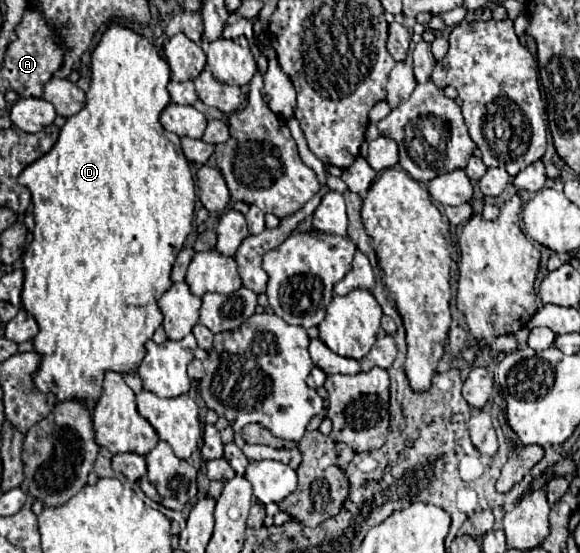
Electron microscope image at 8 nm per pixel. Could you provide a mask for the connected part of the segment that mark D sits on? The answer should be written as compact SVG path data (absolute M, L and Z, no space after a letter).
M111 25L97 49L91 55L91 89L87 91L87 105L71 115L63 129L59 131L59 139L53 145L53 149L31 163L17 181L29 189L33 199L33 217L35 217L35 229L33 229L33 241L23 253L23 271L25 271L25 283L21 291L21 303L23 309L35 317L39 325L39 333L33 337L33 347L41 355L39 369L33 373L33 383L41 393L53 393L57 403L61 401L89 401L89 405L95 405L97 399L103 393L101 381L107 371L117 373L129 373L135 375L139 363L145 357L145 341L149 341L155 333L155 329L163 323L163 315L157 307L157 299L173 285L171 281L171 267L175 263L177 253L183 249L183 243L187 235L191 233L191 221L193 221L193 209L195 209L195 185L191 177L189 163L181 151L179 137L175 133L169 133L161 127L159 115L169 105L169 65L159 55L159 51L141 35L133 33L131 29L125 29L121 25Z

